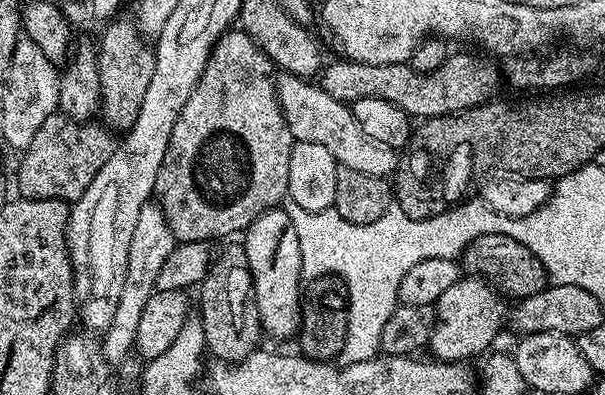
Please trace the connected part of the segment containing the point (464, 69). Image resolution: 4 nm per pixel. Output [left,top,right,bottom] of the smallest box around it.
[321,52,501,118]

